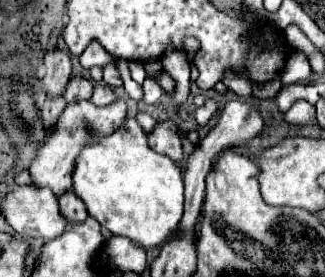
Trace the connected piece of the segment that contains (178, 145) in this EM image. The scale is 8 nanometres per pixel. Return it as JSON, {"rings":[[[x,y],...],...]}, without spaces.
{"rings":[[[162,121],[148,135],[150,147],[162,155],[168,155],[172,161],[182,161],[182,135],[178,133],[178,125],[174,121]]]}

